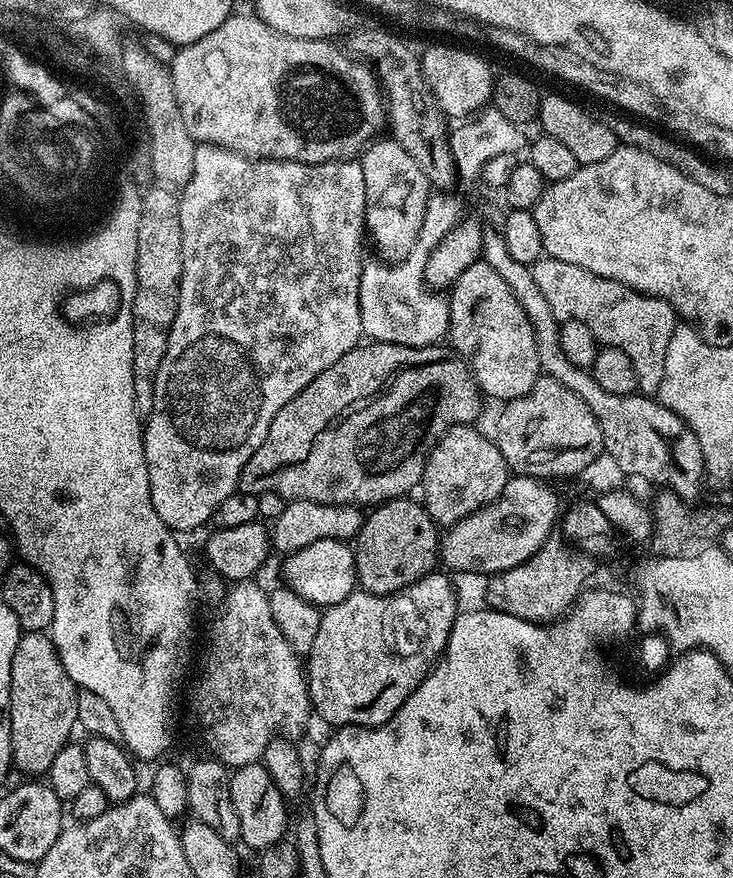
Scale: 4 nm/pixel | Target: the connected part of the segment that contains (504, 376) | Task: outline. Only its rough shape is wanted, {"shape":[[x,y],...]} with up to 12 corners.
{"shape":[[482,258],[447,301],[451,347],[481,393],[542,375],[526,310]]}

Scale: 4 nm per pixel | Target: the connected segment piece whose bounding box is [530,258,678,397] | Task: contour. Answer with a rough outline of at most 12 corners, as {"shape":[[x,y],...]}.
{"shape":[[570,262],[530,267],[554,318],[586,322],[655,397],[678,323],[667,300]]}

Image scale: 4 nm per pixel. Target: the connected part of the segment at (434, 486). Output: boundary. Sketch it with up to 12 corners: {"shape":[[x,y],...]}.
{"shape":[[459,424],[432,447],[422,503],[451,526],[502,494],[496,440]]}

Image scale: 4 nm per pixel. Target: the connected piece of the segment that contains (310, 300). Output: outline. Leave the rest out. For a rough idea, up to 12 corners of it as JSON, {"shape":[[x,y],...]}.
{"shape":[[197,143],[144,433],[177,534],[361,343],[356,158]]}

